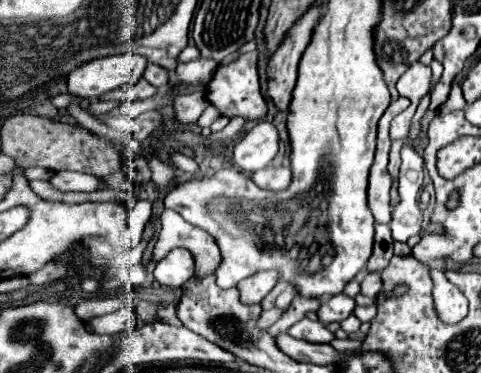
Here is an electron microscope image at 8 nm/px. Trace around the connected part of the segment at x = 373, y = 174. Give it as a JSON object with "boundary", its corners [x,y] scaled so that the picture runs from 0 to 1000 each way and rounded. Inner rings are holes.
{"boundary":[[[827,260],[811,276],[802,303],[786,330],[786,394],[782,426],[765,475],[765,555],[773,560],[786,598],[811,598],[811,501],[815,475],[807,469],[807,405],[811,405],[811,324],[852,282],[848,260]]]}

